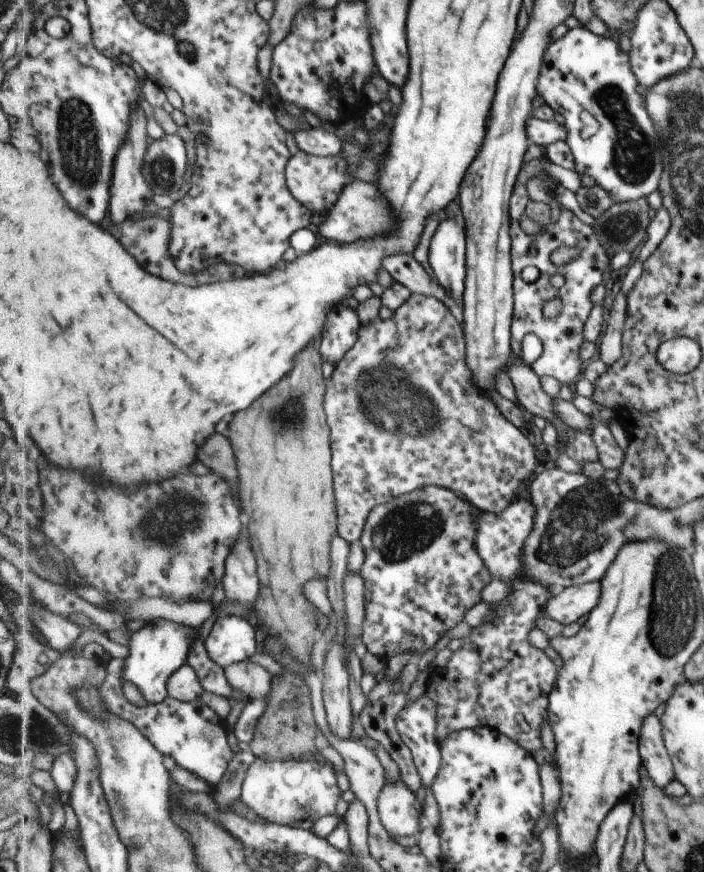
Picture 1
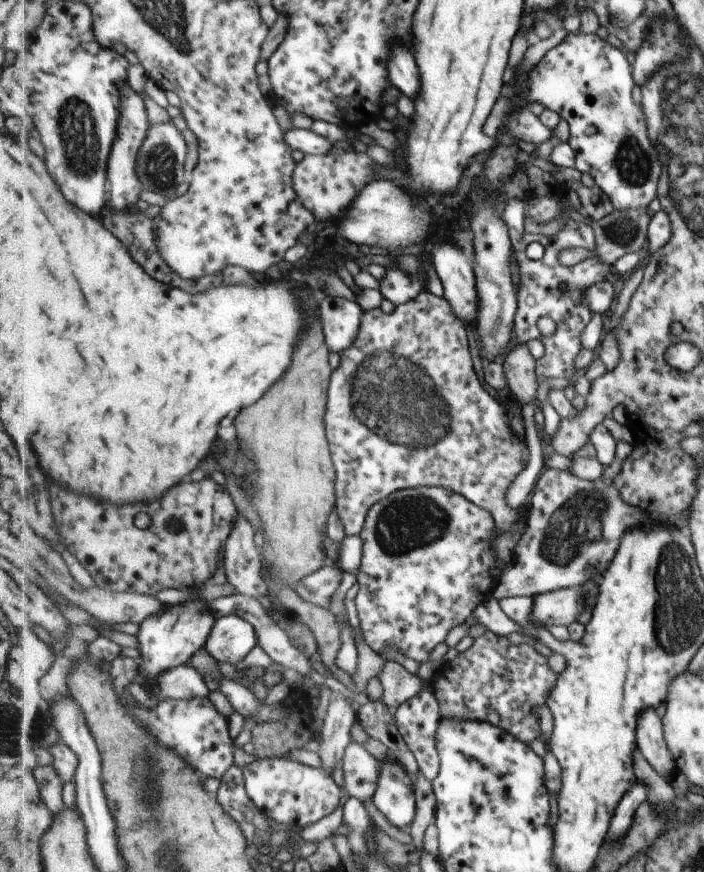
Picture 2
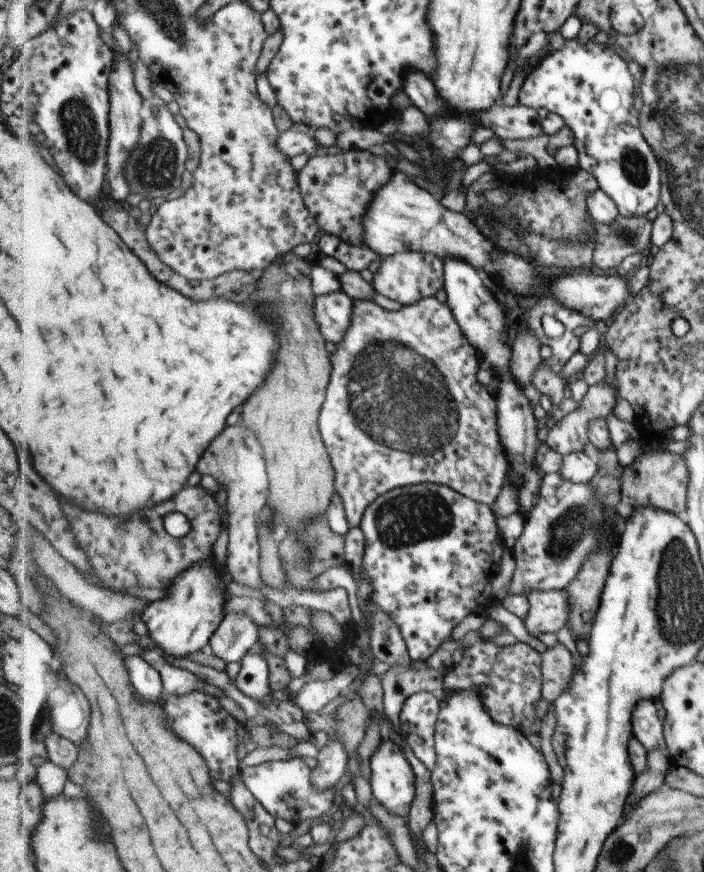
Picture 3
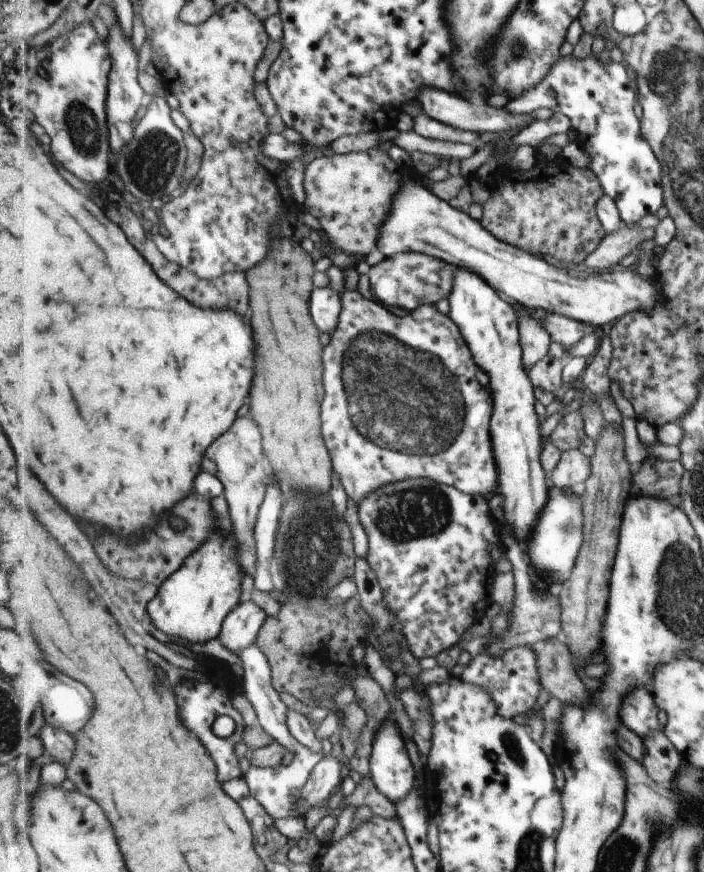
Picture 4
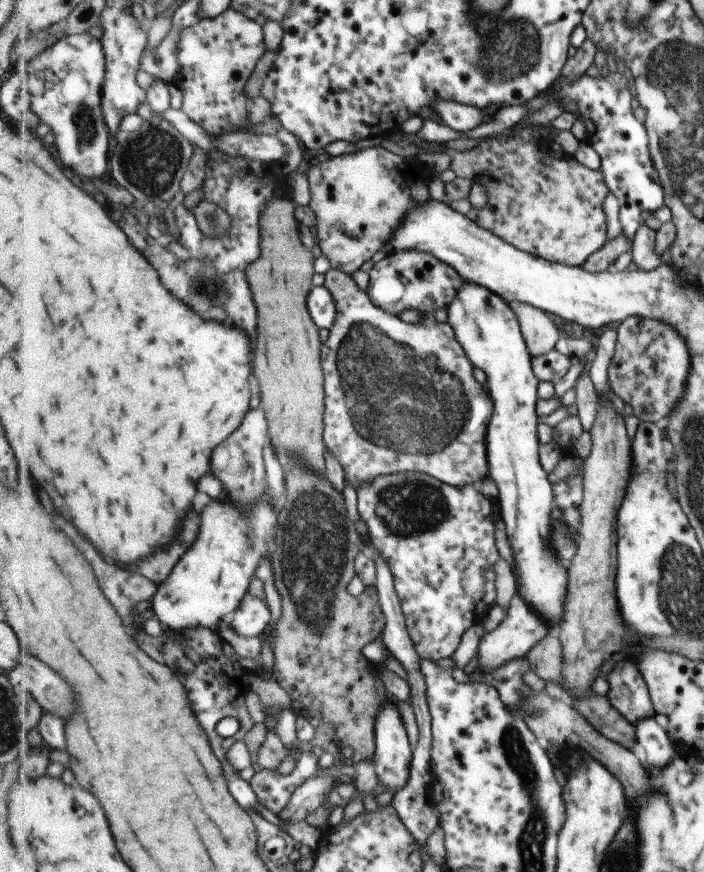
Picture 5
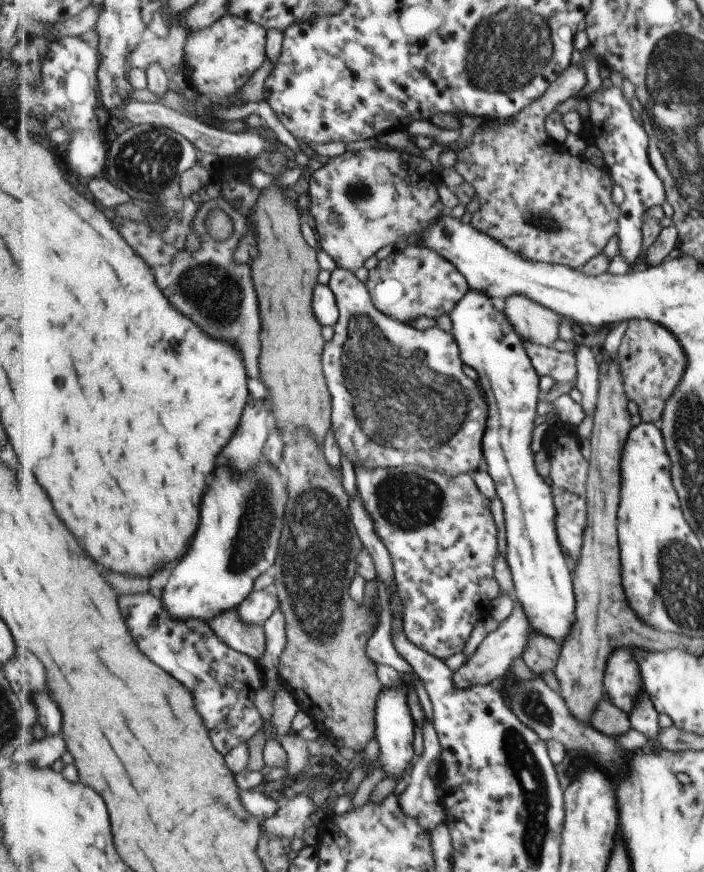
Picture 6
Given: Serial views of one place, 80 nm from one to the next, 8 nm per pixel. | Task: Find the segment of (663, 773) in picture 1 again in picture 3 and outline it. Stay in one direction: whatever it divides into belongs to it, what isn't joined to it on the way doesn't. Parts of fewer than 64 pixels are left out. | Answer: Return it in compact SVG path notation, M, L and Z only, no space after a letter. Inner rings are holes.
M642 699L635 709L635 736L646 746L648 753L653 749L667 749L664 722L659 720L659 710L655 700Z

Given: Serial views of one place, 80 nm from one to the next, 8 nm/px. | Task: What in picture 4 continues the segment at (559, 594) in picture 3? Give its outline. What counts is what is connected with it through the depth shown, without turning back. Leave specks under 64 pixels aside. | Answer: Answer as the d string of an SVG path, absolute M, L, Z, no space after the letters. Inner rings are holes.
M504 525L501 526L501 534L503 546L505 546L505 555L513 562L513 569L516 577L516 596L514 601L514 608L512 611L513 620L510 623L510 631L501 636L494 636L494 638L485 646L485 650L489 650L493 656L503 656L509 648L516 648L519 646L533 646L539 640L551 639L553 637L562 637L562 614L563 606L559 596L553 596L549 590L539 590L534 583L532 570L529 568L529 562L523 554L523 545L521 541L513 534L509 534L505 530Z

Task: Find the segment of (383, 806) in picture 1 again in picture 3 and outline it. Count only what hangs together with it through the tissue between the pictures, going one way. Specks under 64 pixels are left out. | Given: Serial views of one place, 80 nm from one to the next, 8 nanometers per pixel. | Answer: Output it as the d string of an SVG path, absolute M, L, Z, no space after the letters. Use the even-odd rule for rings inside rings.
M385 739L371 759L370 784L373 797L388 811L407 819L416 795L416 774L404 755L404 748L393 739Z

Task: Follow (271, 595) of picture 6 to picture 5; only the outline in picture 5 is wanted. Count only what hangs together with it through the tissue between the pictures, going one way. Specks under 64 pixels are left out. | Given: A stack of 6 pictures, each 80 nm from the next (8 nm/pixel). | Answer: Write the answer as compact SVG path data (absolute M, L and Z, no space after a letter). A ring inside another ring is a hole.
M247 593L237 611L228 619L244 637L261 636L272 622L272 612L266 598L257 598Z

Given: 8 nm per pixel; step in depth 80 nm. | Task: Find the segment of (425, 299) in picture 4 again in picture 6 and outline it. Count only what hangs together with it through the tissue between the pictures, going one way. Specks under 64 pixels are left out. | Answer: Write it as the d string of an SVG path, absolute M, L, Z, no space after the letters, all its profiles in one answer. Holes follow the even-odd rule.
M417 243L407 245L404 249L396 248L393 250L374 269L369 270L366 283L376 307L402 323L413 322L419 316L433 319L439 318L443 314L450 316L459 301L471 289L466 276L449 259L446 259L434 249Z

